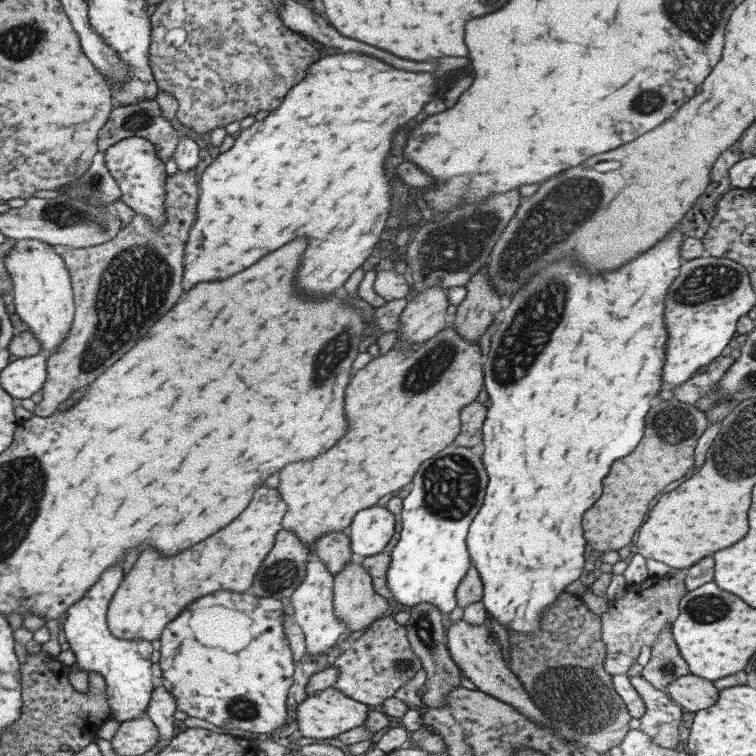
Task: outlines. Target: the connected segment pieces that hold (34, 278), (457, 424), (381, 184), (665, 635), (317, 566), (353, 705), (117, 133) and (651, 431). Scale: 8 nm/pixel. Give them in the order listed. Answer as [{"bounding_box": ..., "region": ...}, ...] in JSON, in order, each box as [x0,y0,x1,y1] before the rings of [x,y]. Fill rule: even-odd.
[{"bounding_box":[3,239,75,354],"region":[[[24,239],[15,241],[14,246],[8,252],[8,256],[3,260],[5,267],[13,282],[15,311],[20,318],[28,324],[41,342],[41,348],[48,351],[48,354],[55,353],[62,341],[65,341],[68,331],[75,315],[75,302],[73,288],[71,287],[71,276],[66,268],[65,262],[60,254],[56,254],[52,245],[46,244],[36,239]]]},{"bounding_box":[280,325,484,552],"region":[[[450,325],[406,352],[392,347],[357,370],[346,388],[346,418],[350,420],[346,436],[318,458],[288,464],[280,472],[280,494],[288,504],[284,529],[297,534],[310,551],[313,552],[319,536],[332,531],[345,532],[357,512],[378,505],[382,496],[412,482],[420,462],[433,458],[456,440],[461,431],[460,410],[476,401],[482,390],[484,362],[480,345],[465,341]]]},{"bounding_box":[182,52,470,296],"region":[[[358,52],[332,54],[332,56],[324,56],[318,62],[314,62],[308,68],[308,74],[300,82],[300,86],[292,88],[286,94],[284,104],[278,110],[274,110],[268,118],[264,118],[262,122],[256,122],[256,124],[243,129],[234,142],[234,146],[228,152],[224,152],[224,154],[220,154],[214,159],[202,174],[199,182],[200,195],[197,200],[197,215],[191,226],[189,237],[185,242],[184,264],[186,266],[184,266],[182,288],[190,290],[194,286],[194,278],[196,278],[196,282],[208,282],[208,280],[222,280],[222,278],[228,278],[228,276],[232,276],[236,272],[242,272],[244,268],[252,266],[262,256],[266,256],[268,252],[288,244],[290,240],[294,240],[298,236],[308,236],[310,244],[308,244],[308,248],[304,252],[302,264],[300,264],[298,274],[296,274],[296,288],[300,288],[304,294],[314,294],[314,296],[326,296],[326,294],[332,294],[332,290],[342,288],[342,284],[348,280],[348,276],[354,270],[360,268],[367,258],[372,256],[376,244],[385,237],[384,228],[386,228],[390,206],[392,206],[392,180],[388,178],[384,166],[386,166],[388,152],[392,148],[392,138],[396,136],[396,132],[402,126],[406,126],[410,120],[414,120],[430,100],[438,98],[438,96],[430,96],[430,94],[436,94],[440,90],[450,88],[452,82],[462,78],[466,68],[470,68],[468,58],[440,58],[440,60],[432,60],[432,62],[438,64],[438,70],[432,72],[432,74],[428,74],[428,72],[416,72],[414,74],[414,72],[408,72],[408,70],[398,70],[398,68],[394,68],[390,64],[386,66],[380,60],[376,60],[372,56],[366,56],[366,54],[358,54]]]},{"bounding_box":[641,630,688,690],"region":[[[672,630],[660,632],[655,645],[651,646],[650,662],[644,666],[641,676],[656,688],[664,690],[668,684],[688,673],[688,666],[680,654]]]},{"bounding_box":[286,556,347,655],"region":[[[310,556],[307,562],[306,576],[299,587],[286,601],[287,608],[295,622],[302,628],[308,655],[322,655],[324,651],[335,647],[338,638],[347,635],[344,622],[336,620],[333,606],[333,574],[316,556]]]},{"bounding_box":[297,686,369,739],"region":[[[329,686],[315,695],[306,697],[297,706],[297,724],[304,738],[333,739],[347,730],[362,726],[369,711],[368,705],[346,696],[334,686]]]},{"bounding_box":[96,97,179,163],"region":[[[156,97],[145,98],[145,100],[140,100],[134,104],[128,104],[122,107],[115,106],[108,121],[102,126],[102,130],[100,130],[98,134],[96,140],[98,151],[104,153],[109,147],[112,147],[115,142],[132,137],[144,138],[152,142],[156,148],[159,159],[164,163],[172,159],[177,144],[179,143],[178,132],[174,130],[171,122],[168,122],[167,118],[161,115]]]},{"bounding_box":[584,397,706,551],"region":[[[673,397],[672,400],[664,400],[652,406],[646,418],[646,432],[640,446],[628,458],[620,458],[612,464],[610,474],[602,482],[602,498],[584,514],[584,538],[594,550],[618,551],[627,544],[632,544],[632,536],[644,522],[646,512],[650,510],[650,502],[658,494],[662,494],[664,486],[682,478],[694,466],[696,440],[703,435],[704,430],[706,414],[700,412],[695,404],[690,406]]]}]

